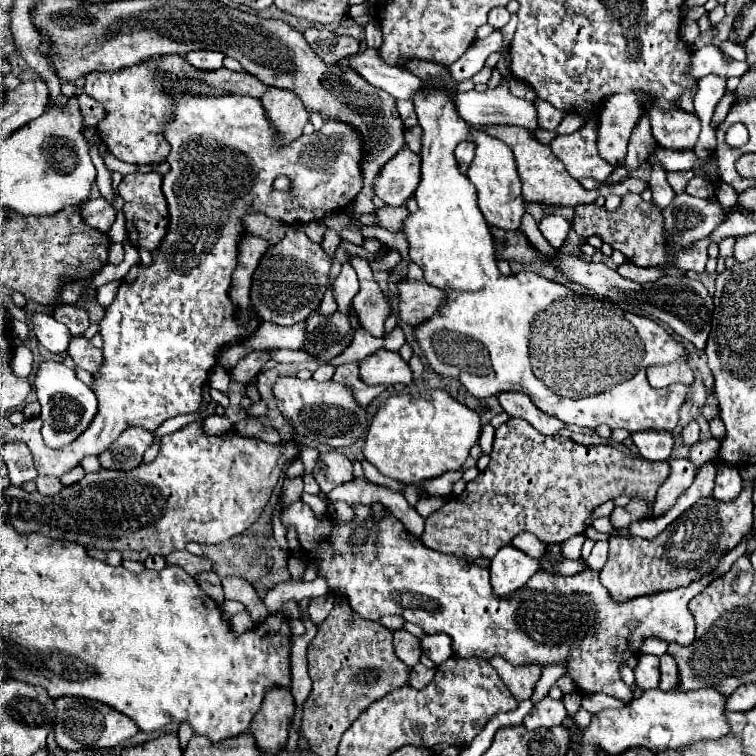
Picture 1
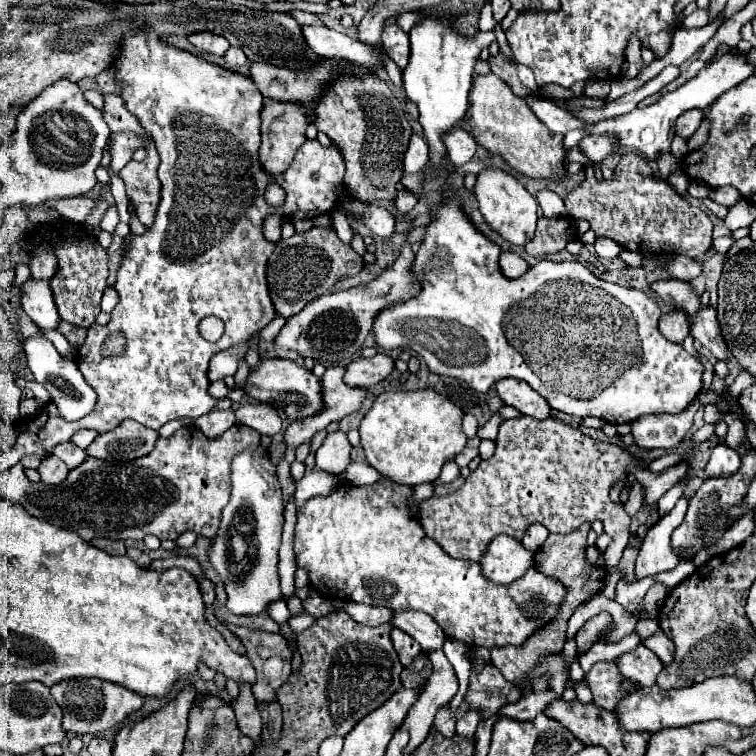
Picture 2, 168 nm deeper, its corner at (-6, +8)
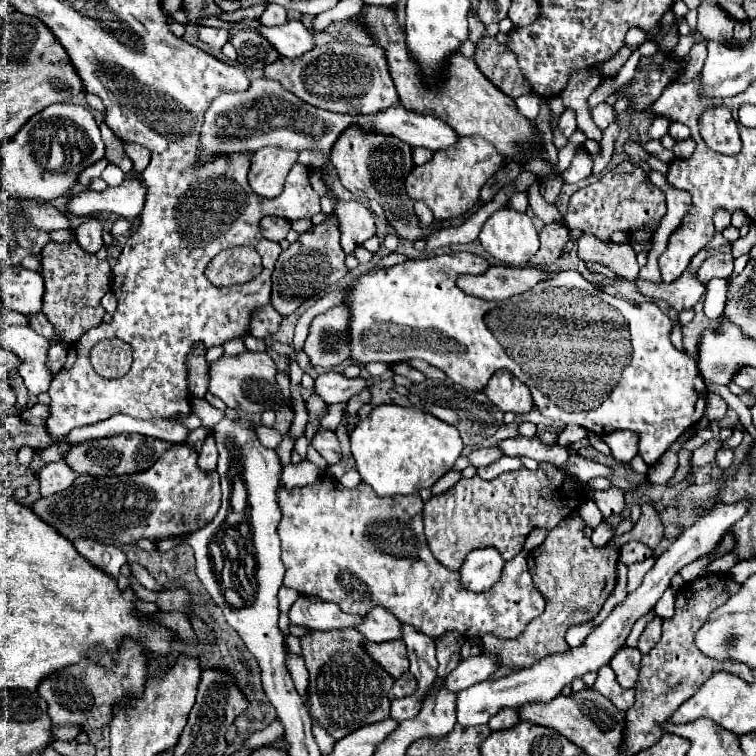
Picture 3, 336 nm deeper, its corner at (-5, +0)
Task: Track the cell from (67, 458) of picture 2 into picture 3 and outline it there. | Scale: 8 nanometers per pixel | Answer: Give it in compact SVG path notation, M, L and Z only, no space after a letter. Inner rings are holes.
M59 443L59 445L51 445L51 447L43 449L43 451L41 451L41 457L43 457L43 461L45 461L45 463L59 461L59 459L61 459L61 455L63 455L63 453L69 449L67 445L69 445L69 443Z

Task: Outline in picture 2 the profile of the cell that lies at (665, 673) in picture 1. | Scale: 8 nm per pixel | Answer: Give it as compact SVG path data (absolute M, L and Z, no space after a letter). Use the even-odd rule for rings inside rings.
M662 631L654 633L652 637L648 637L648 639L644 641L644 645L646 645L648 649L652 649L652 651L660 657L660 661L662 661L664 665L670 665L670 663L672 663L674 645L672 645L672 641L670 641Z

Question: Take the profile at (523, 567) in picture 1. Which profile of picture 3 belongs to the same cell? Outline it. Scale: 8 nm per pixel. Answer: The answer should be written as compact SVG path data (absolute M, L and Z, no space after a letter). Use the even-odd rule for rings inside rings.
M493 547L475 549L475 553L469 553L465 557L459 569L459 583L469 591L481 593L499 581L503 565L503 557L495 553Z

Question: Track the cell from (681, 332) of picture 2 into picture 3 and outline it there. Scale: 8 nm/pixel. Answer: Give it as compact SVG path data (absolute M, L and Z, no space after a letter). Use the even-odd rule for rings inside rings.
M685 269L683 277L675 279L669 285L651 281L637 281L635 285L645 299L665 299L677 313L691 309L705 293L705 285L697 279L697 273L691 269Z

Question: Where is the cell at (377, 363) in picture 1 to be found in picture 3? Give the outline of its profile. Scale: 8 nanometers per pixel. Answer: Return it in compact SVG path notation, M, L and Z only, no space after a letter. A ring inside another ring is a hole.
M327 371L315 379L315 393L319 393L319 397L327 405L349 401L355 393L363 391L365 387L367 381L363 381L361 377L345 379L341 373L333 373L333 371Z

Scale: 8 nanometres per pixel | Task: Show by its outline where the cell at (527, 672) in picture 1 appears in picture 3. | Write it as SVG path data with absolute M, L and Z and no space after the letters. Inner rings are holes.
M641 501L641 517L635 523L635 527L603 547L595 547L583 529L585 529L585 521L575 511L571 513L571 517L567 517L567 521L561 521L555 529L551 529L545 541L529 553L527 563L529 563L533 585L535 589L539 589L539 593L543 593L547 605L543 615L535 617L535 621L531 621L527 629L519 637L515 637L515 641L499 641L499 637L491 637L491 633L483 637L485 653L497 655L503 667L523 669L523 667L531 667L543 657L567 651L569 649L565 641L567 629L571 625L593 619L601 611L605 599L613 593L617 585L619 549L627 541L639 541L645 543L649 549L653 549L659 545L663 537L663 525L657 517L657 511L647 501Z

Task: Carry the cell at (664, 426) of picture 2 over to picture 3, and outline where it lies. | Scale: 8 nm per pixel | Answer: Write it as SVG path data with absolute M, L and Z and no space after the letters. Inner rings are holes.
M615 431L603 437L609 445L611 455L619 463L629 463L637 455L637 435L631 431Z

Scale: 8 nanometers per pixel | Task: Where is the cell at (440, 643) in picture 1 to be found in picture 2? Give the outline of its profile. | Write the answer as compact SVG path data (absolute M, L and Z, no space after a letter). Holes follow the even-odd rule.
M396 611L392 625L400 627L408 635L412 635L426 653L434 651L434 649L442 649L442 645L446 641L446 635L440 629L440 625L436 625L436 619L432 619L420 611Z

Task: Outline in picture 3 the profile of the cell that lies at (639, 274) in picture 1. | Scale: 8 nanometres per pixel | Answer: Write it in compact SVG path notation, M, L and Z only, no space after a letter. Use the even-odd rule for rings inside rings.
M717 253L717 255L707 257L697 271L699 281L703 281L703 283L707 283L713 277L729 277L731 273L733 273L733 255L731 253Z

